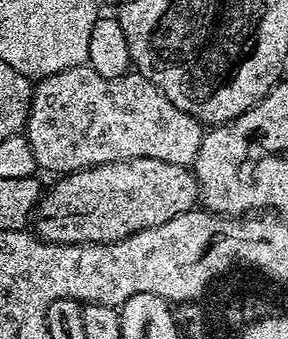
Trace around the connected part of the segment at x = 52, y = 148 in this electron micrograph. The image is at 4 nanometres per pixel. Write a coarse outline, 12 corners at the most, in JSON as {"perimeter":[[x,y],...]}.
{"perimeter":[[137,74],[33,85],[43,173],[190,166],[204,128]]}

